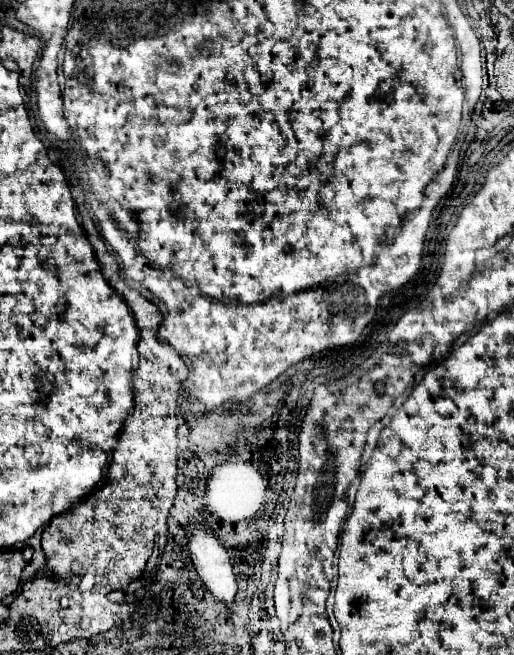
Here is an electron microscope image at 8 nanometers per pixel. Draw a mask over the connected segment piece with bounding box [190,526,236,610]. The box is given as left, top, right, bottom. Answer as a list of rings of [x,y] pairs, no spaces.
[[[190,526],[190,558],[206,590],[220,600],[226,610],[232,610],[236,596],[236,576],[224,546],[212,534]]]

